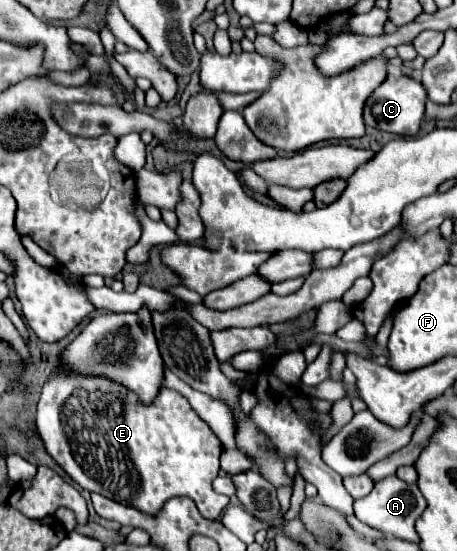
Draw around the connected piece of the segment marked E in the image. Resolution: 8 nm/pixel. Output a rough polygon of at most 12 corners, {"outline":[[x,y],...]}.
{"outline":[[58,362],[36,424],[90,492],[208,520],[222,442],[162,386],[144,404]]}

